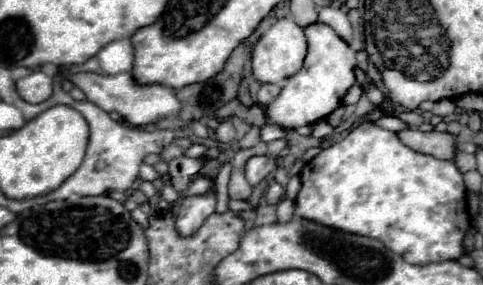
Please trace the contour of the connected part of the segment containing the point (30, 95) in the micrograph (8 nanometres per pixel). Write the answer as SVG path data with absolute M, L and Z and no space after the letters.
M34 70L28 76L20 78L16 82L16 88L18 88L18 94L26 102L38 104L38 102L44 102L46 98L50 98L50 94L52 94L52 76L48 76L42 70Z

